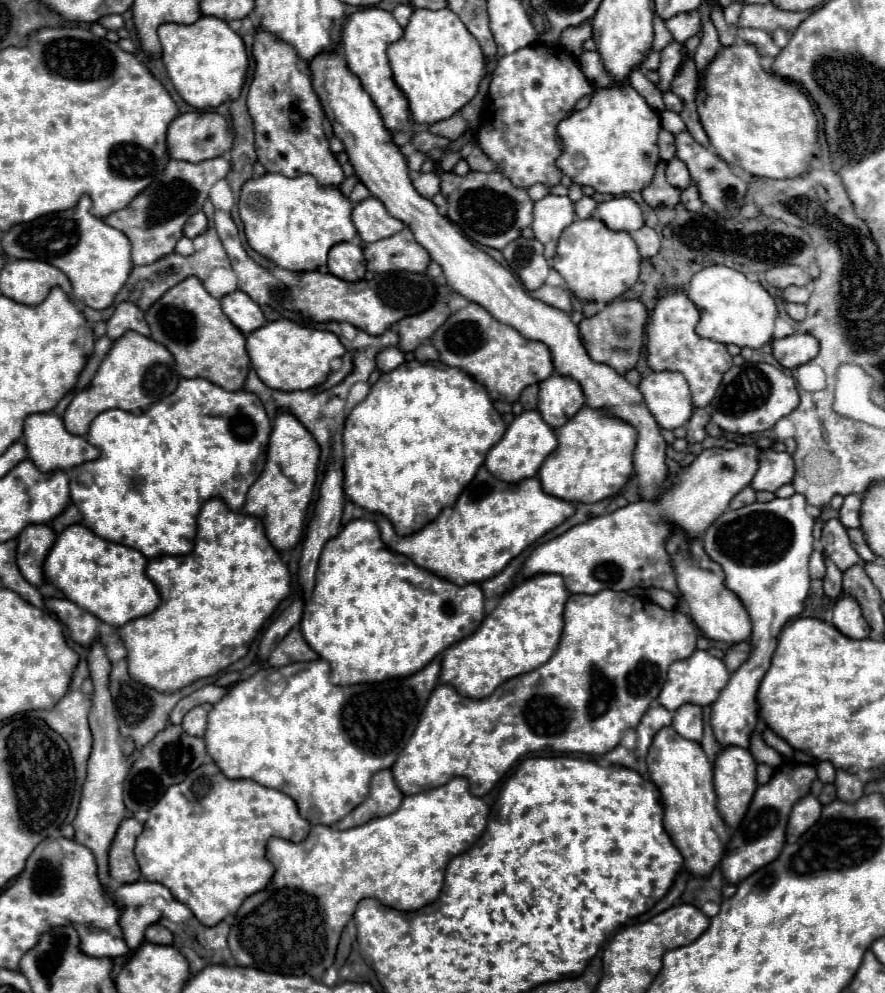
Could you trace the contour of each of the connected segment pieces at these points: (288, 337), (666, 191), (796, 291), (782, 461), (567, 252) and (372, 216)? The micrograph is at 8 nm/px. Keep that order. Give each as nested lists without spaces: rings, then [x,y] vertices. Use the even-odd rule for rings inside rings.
[[[273,320],[247,336],[247,354],[257,376],[275,390],[309,390],[323,384],[331,372],[329,362],[345,354],[341,340],[329,332],[293,320]]]
[[[661,162],[651,184],[641,190],[641,196],[649,206],[675,206],[681,202],[681,192],[665,180],[665,166],[667,164]]]
[[[791,286],[791,288],[785,288],[783,290],[783,296],[785,300],[789,302],[799,302],[799,304],[805,304],[809,300],[809,288],[797,288],[797,286]]]
[[[771,448],[759,450],[759,468],[751,480],[753,490],[775,492],[783,484],[789,484],[795,476],[795,464],[791,454],[775,452]]]
[[[599,218],[575,220],[563,230],[553,268],[563,276],[567,288],[581,300],[609,302],[629,290],[639,278],[641,256],[629,232],[615,232]]]
[[[371,196],[363,202],[357,202],[353,206],[353,224],[359,232],[359,238],[363,242],[377,242],[377,240],[383,240],[383,238],[389,238],[397,232],[401,232],[405,228],[405,224],[397,218],[393,218],[385,204]]]

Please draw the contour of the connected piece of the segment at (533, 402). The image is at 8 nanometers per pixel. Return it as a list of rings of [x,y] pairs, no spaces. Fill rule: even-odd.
[[[533,384],[533,386],[527,386],[527,388],[521,392],[519,402],[521,402],[521,406],[523,406],[525,410],[535,410],[535,408],[537,408],[537,390],[539,390],[539,386]]]

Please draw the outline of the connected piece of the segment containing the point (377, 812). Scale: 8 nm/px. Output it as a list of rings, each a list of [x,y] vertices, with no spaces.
[[[381,770],[371,780],[369,796],[351,814],[339,820],[335,828],[349,830],[373,820],[375,816],[387,816],[399,808],[401,800],[403,800],[403,792],[399,792],[391,770]]]

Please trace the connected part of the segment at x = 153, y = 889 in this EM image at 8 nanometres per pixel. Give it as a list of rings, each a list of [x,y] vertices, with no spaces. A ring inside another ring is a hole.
[[[149,880],[123,884],[113,892],[113,896],[117,904],[123,908],[121,928],[123,928],[127,946],[131,950],[143,942],[145,930],[151,924],[159,922],[159,918],[163,916],[163,912],[153,906],[153,900],[155,898],[165,898],[167,902],[173,900],[171,892],[163,884],[149,882]]]

